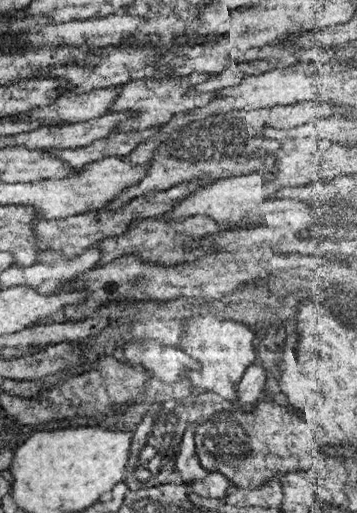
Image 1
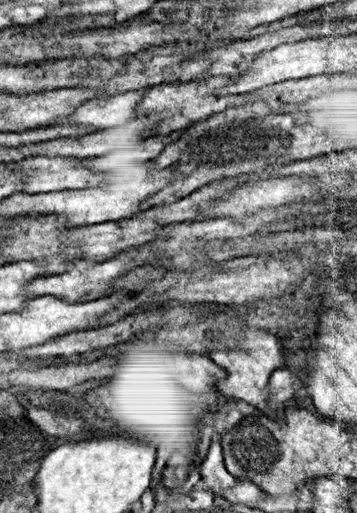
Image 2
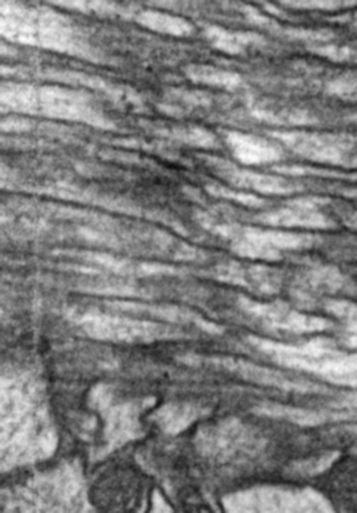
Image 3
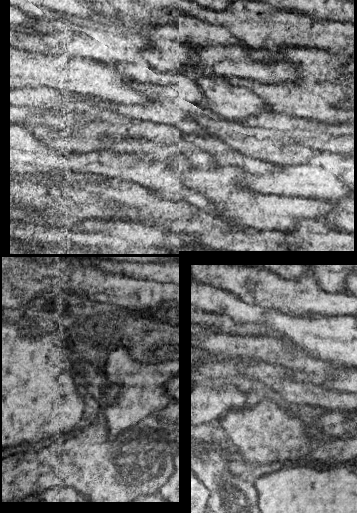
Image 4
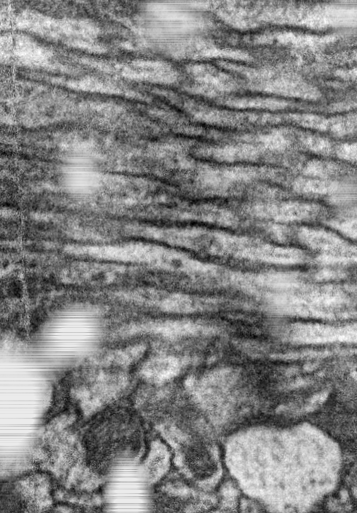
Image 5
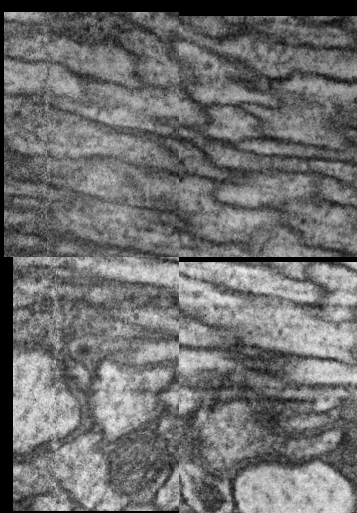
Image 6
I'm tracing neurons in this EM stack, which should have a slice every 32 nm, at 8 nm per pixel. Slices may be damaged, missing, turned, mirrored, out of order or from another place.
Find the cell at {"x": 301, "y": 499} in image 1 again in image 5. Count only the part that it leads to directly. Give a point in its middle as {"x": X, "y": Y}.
{"x": 35, "y": 490}

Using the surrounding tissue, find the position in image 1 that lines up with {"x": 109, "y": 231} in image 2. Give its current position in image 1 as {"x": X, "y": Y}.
{"x": 88, "y": 223}

